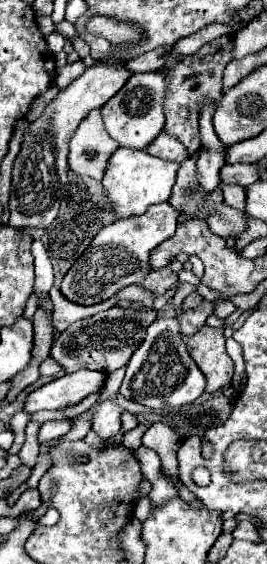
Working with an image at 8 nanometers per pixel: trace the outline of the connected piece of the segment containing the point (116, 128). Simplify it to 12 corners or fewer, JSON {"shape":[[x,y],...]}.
{"shape":[[131,75],[101,109],[121,147],[163,131],[167,77]]}

